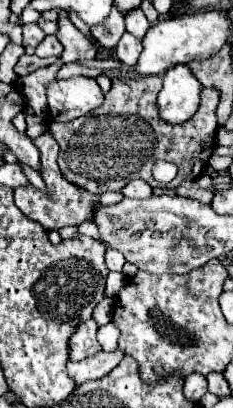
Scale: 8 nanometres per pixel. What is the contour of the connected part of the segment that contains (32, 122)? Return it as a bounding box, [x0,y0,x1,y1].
[25,115,47,139]

